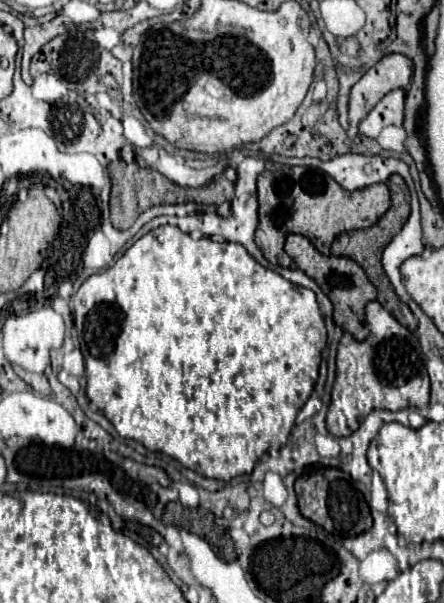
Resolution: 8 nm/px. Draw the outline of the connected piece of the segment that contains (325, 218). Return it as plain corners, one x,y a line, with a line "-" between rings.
272,163
272,167
260,173
258,177
258,203
260,203
258,227
268,237
268,251
264,251
264,257
274,265
286,267
292,261
284,253
284,241
290,233
300,233
308,237
322,255
328,255
336,235
374,225
388,211
390,193
384,183
376,183
348,193
328,173
314,169
300,173
294,171
292,167

